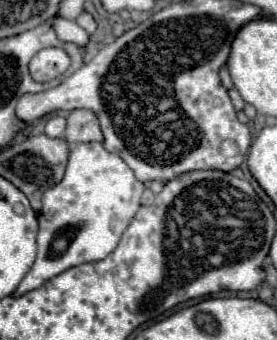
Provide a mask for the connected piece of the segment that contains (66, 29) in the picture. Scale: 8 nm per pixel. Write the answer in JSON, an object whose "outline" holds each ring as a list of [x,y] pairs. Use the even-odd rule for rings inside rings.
{"outline":[[[57,18],[57,34],[59,34],[59,40],[61,42],[71,42],[71,44],[77,44],[81,46],[83,50],[87,48],[89,44],[89,34],[77,26],[73,20],[65,20],[65,18]]]}

